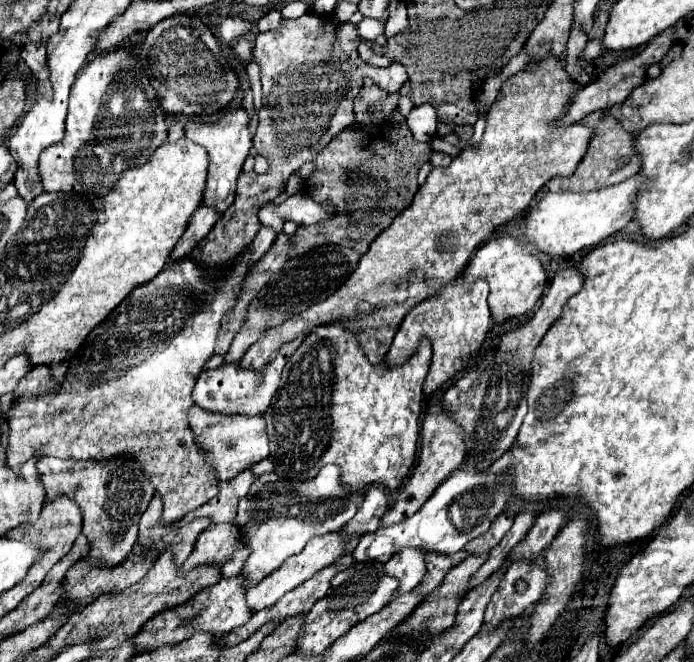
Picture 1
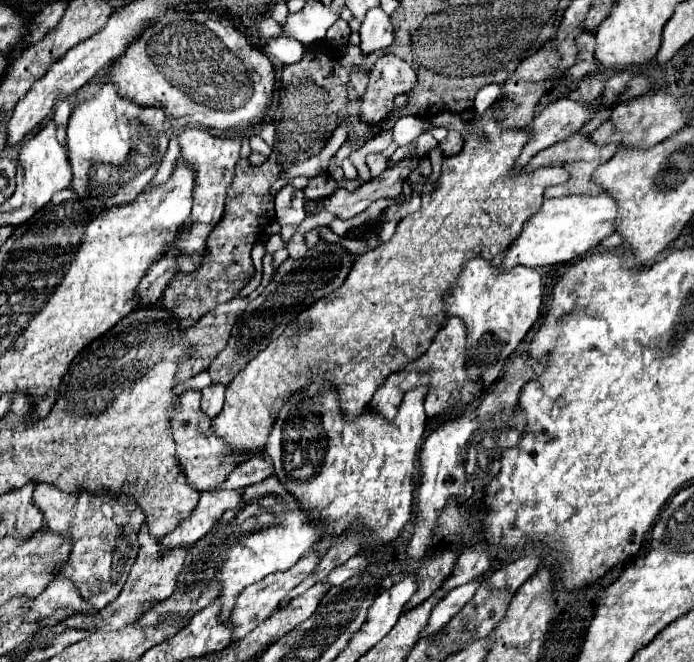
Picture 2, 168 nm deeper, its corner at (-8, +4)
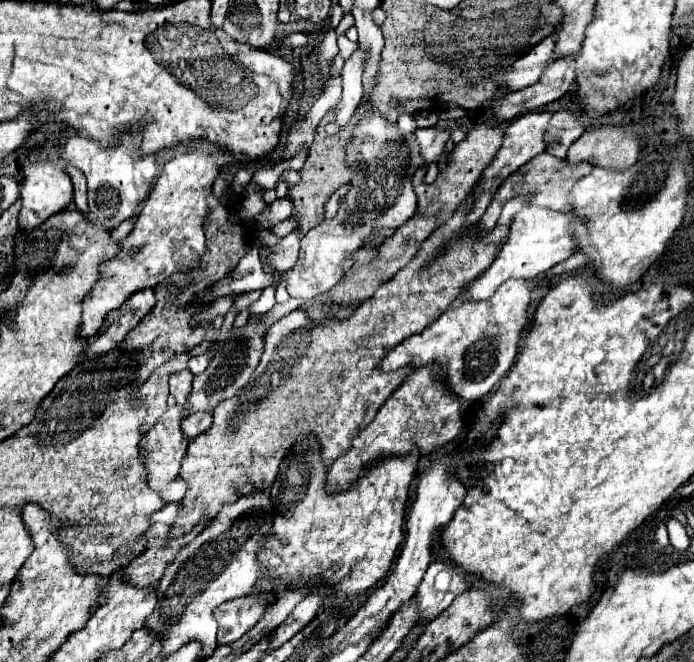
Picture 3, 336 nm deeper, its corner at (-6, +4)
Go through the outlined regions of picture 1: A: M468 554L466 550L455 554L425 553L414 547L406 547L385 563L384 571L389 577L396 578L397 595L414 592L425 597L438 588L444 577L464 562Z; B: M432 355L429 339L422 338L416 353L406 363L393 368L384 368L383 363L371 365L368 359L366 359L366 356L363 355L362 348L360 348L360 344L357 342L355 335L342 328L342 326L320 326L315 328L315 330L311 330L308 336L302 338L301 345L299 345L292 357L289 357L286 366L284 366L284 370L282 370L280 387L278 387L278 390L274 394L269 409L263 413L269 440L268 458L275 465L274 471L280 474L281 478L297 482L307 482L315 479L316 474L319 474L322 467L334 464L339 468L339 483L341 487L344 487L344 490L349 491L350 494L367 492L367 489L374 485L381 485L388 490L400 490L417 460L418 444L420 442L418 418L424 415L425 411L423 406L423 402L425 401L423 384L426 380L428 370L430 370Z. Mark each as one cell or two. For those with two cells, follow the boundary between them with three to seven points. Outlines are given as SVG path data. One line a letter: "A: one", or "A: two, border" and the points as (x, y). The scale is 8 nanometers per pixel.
A: two, border (426, 553), (424, 555), (425, 573), (413, 591)
B: one

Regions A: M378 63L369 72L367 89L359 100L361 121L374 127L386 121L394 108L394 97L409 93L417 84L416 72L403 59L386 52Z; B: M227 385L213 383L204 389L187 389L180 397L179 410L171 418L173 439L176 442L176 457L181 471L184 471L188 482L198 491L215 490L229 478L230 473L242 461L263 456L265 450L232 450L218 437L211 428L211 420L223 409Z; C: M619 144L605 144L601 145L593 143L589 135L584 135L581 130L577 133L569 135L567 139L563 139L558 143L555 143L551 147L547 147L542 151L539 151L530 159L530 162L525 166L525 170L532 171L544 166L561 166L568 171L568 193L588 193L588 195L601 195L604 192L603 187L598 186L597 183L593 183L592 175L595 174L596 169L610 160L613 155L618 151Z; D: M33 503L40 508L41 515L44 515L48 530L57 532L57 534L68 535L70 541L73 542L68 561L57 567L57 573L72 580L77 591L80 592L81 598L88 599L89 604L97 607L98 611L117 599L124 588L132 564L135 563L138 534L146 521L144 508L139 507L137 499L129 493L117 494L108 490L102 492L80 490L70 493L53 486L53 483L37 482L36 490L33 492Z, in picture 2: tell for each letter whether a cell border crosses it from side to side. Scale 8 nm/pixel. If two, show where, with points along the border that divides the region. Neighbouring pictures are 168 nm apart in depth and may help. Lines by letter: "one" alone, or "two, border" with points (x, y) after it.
A: one
B: two, border (201, 390), (200, 409), (211, 419)
C: one
D: one

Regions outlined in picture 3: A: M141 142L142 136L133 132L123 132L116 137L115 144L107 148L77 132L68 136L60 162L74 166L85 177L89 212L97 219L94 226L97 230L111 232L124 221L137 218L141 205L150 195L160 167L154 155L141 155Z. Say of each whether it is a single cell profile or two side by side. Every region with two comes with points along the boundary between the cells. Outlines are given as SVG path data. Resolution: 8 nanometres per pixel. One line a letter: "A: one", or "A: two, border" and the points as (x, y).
A: one

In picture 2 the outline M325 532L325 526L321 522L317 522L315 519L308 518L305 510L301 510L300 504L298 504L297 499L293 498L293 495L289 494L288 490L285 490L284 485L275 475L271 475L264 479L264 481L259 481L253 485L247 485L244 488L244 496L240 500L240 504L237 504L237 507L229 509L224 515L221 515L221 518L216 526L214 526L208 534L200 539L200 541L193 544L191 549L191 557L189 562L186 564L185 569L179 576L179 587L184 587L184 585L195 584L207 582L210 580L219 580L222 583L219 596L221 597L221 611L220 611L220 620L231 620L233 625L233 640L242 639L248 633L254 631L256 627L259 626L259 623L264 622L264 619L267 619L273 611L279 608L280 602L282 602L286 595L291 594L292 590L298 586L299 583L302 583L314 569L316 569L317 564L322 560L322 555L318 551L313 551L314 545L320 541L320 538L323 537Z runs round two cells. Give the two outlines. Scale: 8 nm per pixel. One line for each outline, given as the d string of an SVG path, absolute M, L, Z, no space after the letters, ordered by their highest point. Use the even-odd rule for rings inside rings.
M271 475L253 485L244 488L244 496L237 507L229 509L208 534L193 544L191 557L185 569L179 576L179 587L184 585L219 580L222 583L219 596L221 597L220 620L229 620L236 598L248 586L265 579L271 573L288 571L295 563L311 552L314 545L320 541L325 532L325 526L315 519L308 518L305 510L293 495L285 490L284 485L275 475Z
M311 550L302 559L299 559L291 569L288 569L288 571L271 573L265 579L261 579L257 583L252 584L252 586L248 586L242 590L236 598L236 603L229 618L233 625L232 639L242 639L248 633L254 631L259 626L259 623L264 622L264 619L267 619L273 611L279 608L280 602L284 600L285 596L291 594L292 590L316 569L320 560L322 560L322 555L318 551Z

